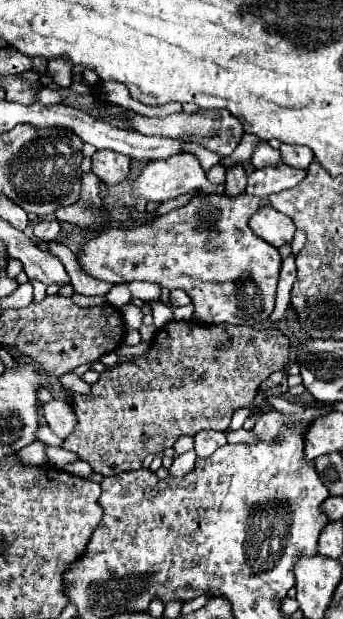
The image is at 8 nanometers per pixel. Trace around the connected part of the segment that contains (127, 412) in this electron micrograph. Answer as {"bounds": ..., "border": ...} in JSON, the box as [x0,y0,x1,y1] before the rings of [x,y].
{"bounds":[62,321,288,475],"border":[[[170,321],[156,333],[146,357],[136,357],[130,363],[126,361],[100,373],[100,379],[92,385],[90,393],[72,395],[70,405],[78,423],[74,431],[64,439],[62,449],[76,453],[82,461],[90,463],[94,473],[116,475],[120,471],[140,469],[148,453],[162,453],[182,435],[196,435],[204,429],[226,431],[232,413],[254,401],[260,383],[274,371],[282,371],[286,367],[288,349],[288,337],[278,329]]]}

